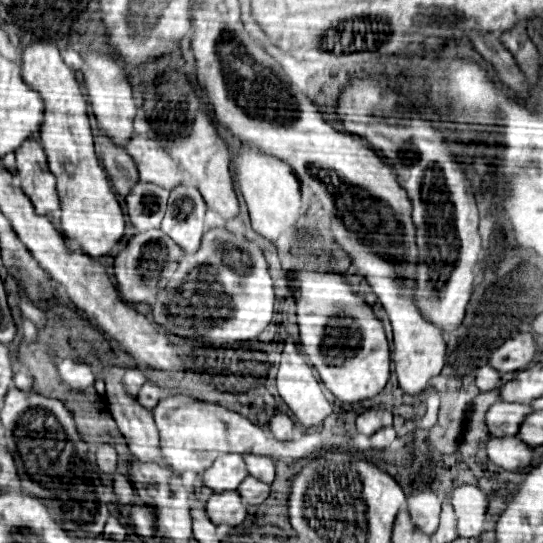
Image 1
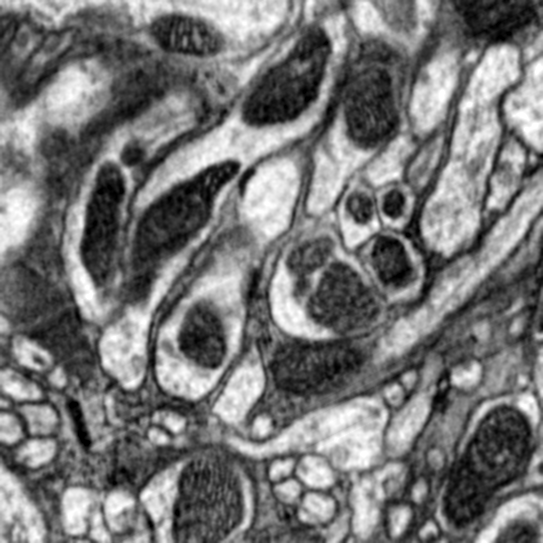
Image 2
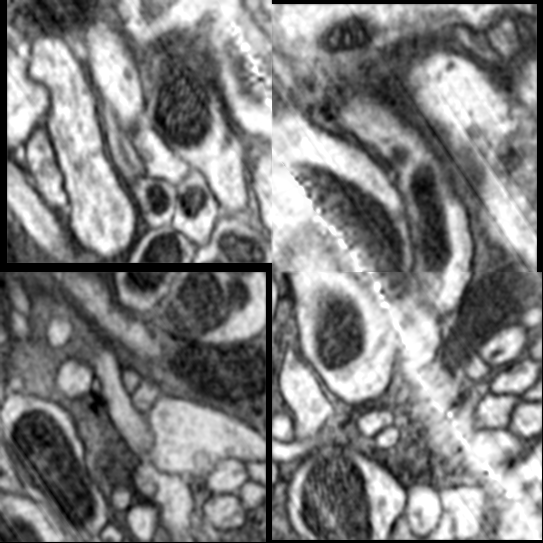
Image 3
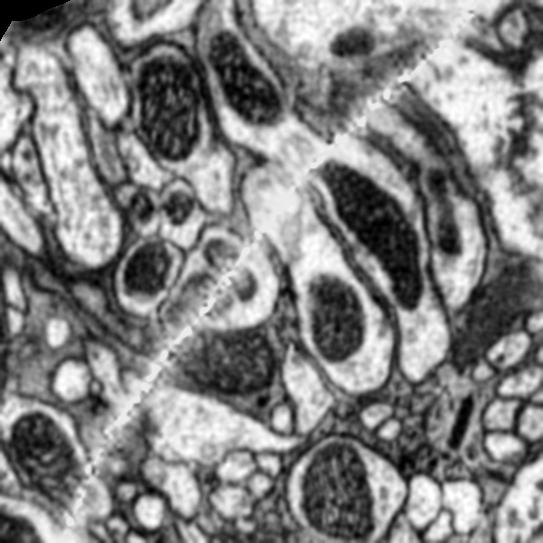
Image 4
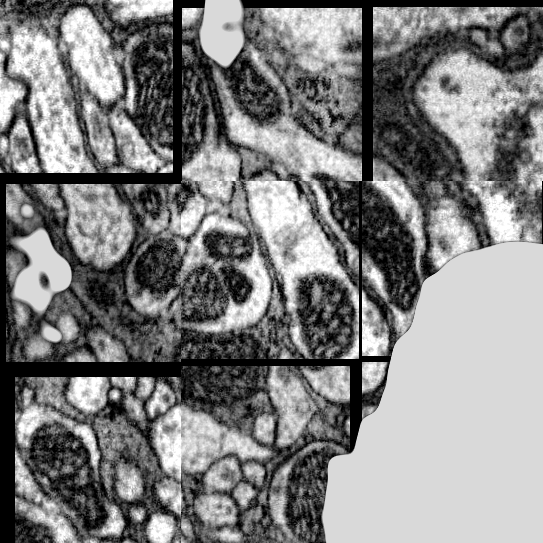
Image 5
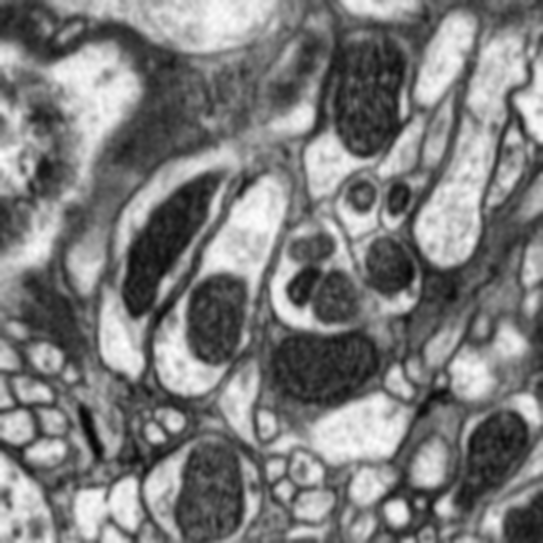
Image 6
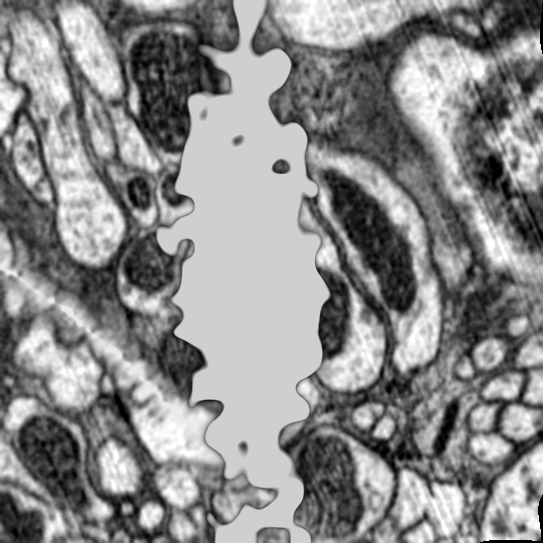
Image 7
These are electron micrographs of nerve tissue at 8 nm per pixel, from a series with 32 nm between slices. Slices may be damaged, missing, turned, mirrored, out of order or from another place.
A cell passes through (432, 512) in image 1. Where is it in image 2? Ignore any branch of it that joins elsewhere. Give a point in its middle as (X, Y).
(119, 506)

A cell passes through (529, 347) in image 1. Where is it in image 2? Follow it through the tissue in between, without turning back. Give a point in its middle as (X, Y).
(26, 351)

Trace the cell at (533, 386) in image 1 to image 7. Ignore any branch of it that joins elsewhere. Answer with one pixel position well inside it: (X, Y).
(503, 388)

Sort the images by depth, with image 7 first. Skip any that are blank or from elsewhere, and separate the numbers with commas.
7, 6, 5, 4, 3, 2, 1

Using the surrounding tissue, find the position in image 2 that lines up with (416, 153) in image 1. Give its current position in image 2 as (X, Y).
(126, 153)

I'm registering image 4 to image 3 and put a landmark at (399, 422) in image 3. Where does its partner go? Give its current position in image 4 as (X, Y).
(400, 415)

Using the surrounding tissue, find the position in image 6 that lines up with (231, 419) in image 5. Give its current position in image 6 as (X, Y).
(299, 415)

